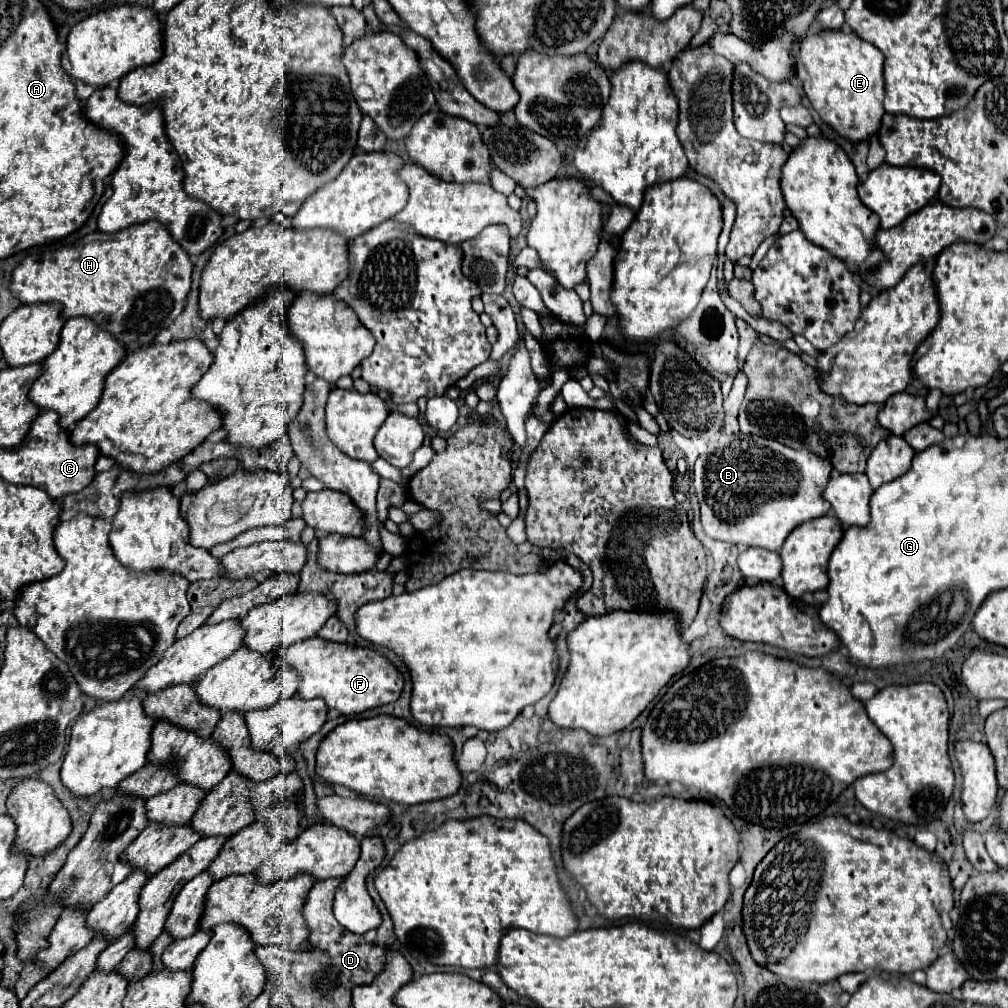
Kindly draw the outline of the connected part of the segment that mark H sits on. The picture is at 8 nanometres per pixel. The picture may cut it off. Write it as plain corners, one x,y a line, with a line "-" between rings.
149,220
123,228
115,234
93,232
81,238
77,246
61,246
55,250
47,248
39,254
35,252
25,256
13,272
11,292
23,304
61,302
65,318
89,316
103,330
119,338
127,348
131,348
131,344
135,342
141,344
141,348
147,348
151,342
155,342
155,336
161,330
169,328
171,322
185,308
185,298
191,290
191,274
193,264
189,260
189,254
183,254
181,244
173,240
173,236
165,230
165,226
161,226
161,222

